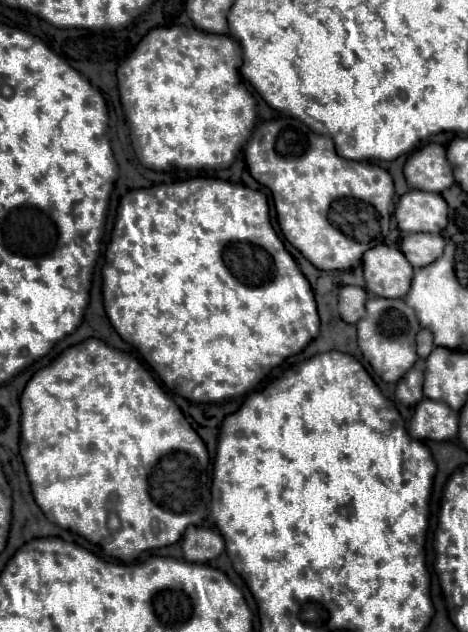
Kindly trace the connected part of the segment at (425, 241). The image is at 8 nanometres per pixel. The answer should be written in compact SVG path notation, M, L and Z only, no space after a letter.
M414 233L414 235L406 235L400 243L400 251L406 255L406 259L410 261L410 265L414 269L426 267L432 261L436 261L442 255L444 249L444 239L440 235L432 235L432 233Z

